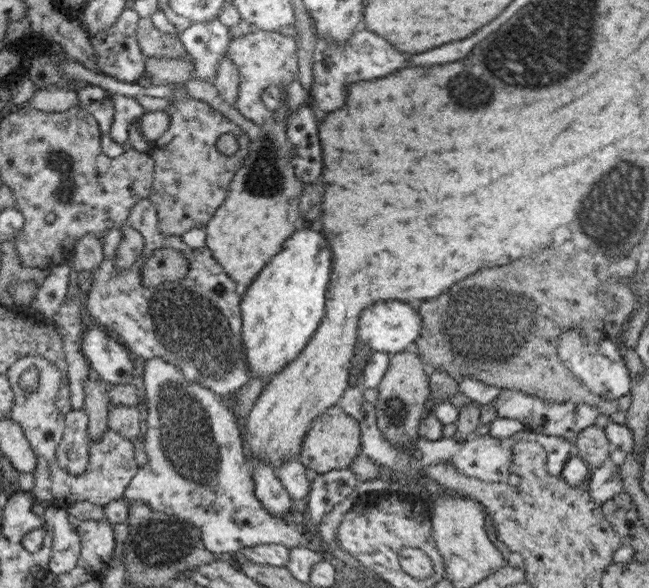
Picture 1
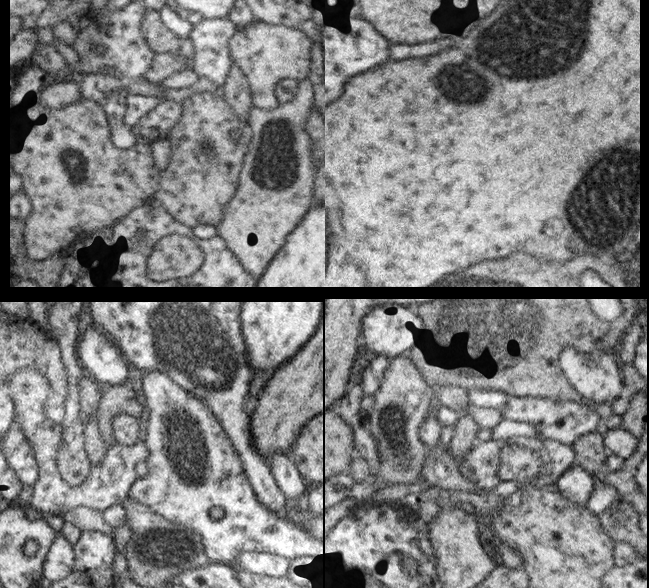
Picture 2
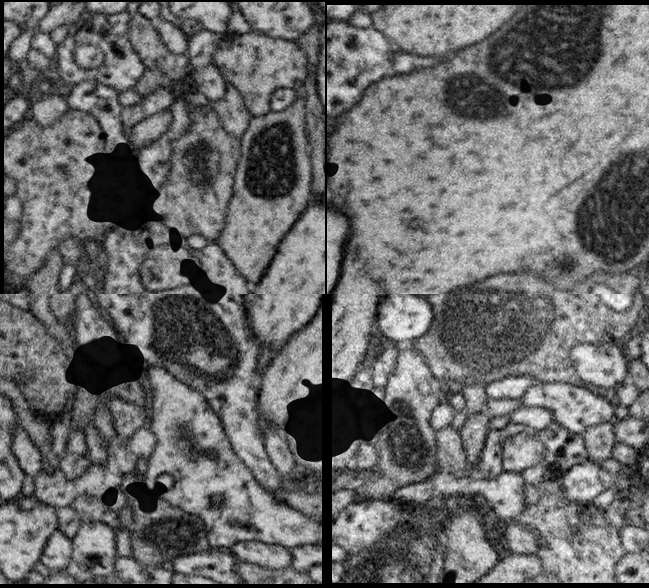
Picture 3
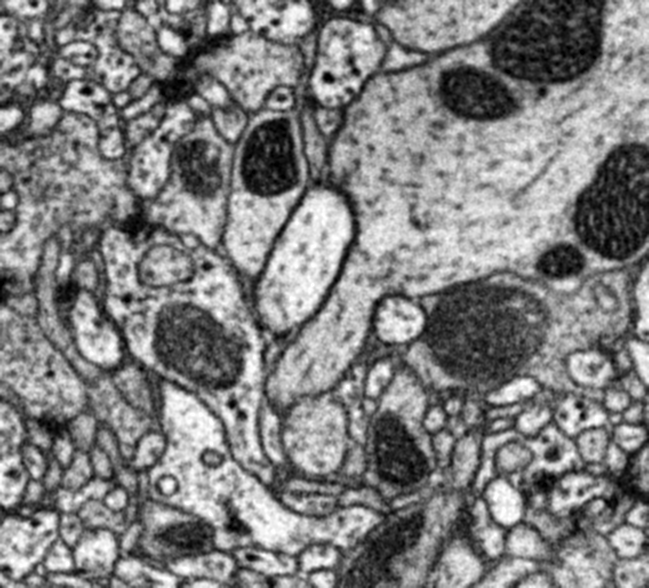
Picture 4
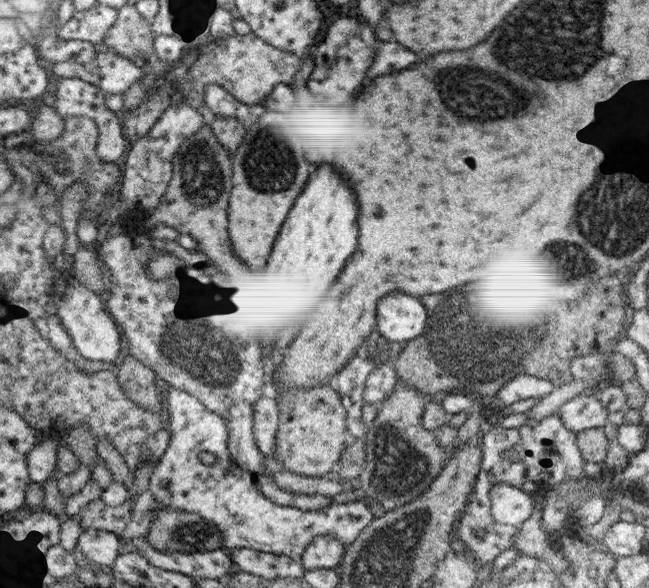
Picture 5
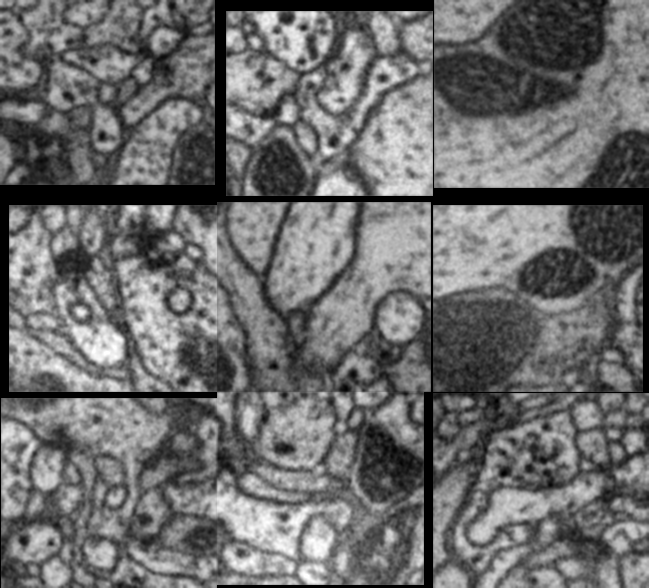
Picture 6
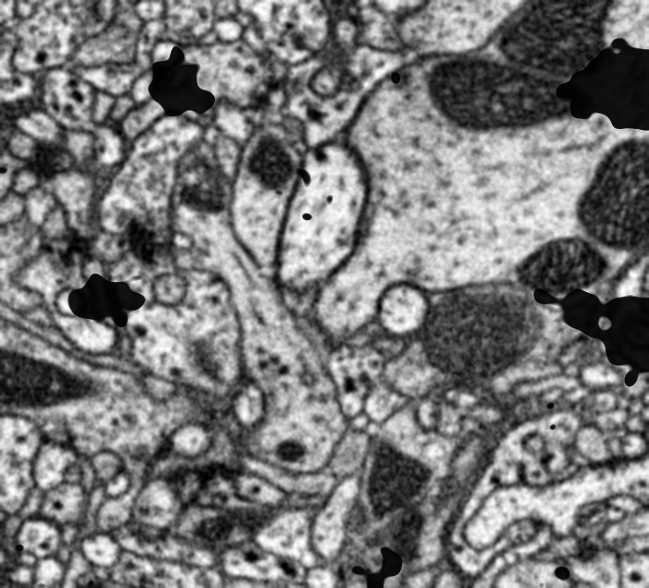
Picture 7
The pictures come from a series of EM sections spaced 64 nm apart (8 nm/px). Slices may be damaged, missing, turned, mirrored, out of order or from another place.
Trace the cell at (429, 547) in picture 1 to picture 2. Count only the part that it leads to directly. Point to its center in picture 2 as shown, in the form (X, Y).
(192, 465)

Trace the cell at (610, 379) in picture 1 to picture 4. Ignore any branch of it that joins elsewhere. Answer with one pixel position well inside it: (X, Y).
(593, 369)

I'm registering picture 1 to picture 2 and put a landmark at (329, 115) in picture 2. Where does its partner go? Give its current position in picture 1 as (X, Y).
(338, 123)

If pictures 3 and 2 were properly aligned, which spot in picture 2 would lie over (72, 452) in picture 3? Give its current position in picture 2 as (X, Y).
(73, 464)

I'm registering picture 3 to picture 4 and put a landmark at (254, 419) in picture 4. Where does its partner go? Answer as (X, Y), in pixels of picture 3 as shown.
(251, 414)

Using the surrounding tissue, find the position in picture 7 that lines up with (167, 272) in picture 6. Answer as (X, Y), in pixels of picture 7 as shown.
(158, 263)

